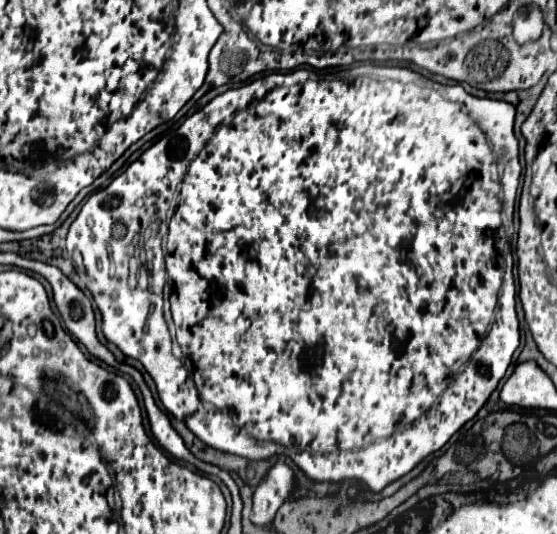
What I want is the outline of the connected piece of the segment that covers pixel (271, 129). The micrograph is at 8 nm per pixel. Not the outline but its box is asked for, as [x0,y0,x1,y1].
[66,63,520,492]

